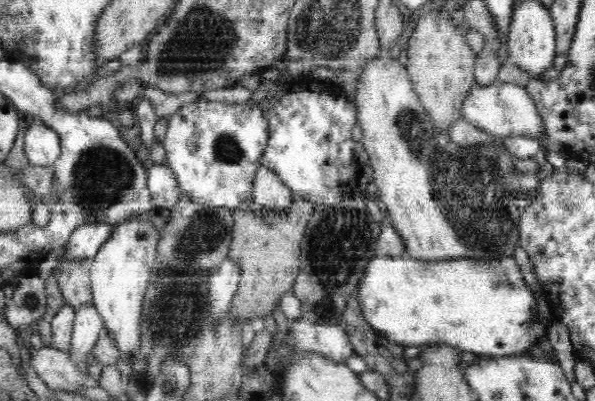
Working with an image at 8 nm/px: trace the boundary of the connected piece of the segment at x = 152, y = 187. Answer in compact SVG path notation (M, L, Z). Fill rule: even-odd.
M154 164L147 170L147 189L151 193L154 206L164 212L181 197L175 174L167 164Z

